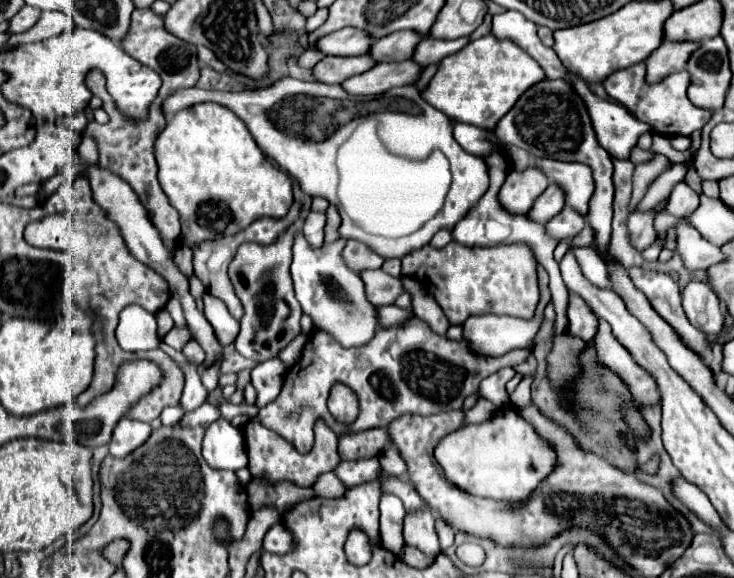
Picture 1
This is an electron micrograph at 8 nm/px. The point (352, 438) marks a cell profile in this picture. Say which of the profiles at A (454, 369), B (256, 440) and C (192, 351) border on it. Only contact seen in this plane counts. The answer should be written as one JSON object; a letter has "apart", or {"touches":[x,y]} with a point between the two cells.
{"A":{"touches":[367,429]},"B":{"touches":[338,448]},"C":"apart"}

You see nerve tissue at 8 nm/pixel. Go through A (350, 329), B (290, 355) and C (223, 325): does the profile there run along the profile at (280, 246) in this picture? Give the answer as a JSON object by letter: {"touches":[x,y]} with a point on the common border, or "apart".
{"A":{"touches":[290,274]},"B":{"touches":[287,343]},"C":{"touches":[238,332]}}

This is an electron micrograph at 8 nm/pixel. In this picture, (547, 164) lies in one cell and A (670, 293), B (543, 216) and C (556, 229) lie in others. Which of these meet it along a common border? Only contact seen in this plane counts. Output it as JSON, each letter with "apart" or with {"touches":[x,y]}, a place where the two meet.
{"A":"apart","B":{"touches":[562,191]},"C":{"touches":[574,210]}}

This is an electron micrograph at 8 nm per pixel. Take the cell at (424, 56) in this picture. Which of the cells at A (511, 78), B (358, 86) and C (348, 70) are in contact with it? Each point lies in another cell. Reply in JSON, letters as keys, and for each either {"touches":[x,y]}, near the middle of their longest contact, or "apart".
{"A":{"touches":[453,53]},"B":{"touches":[417,64]},"C":"apart"}

